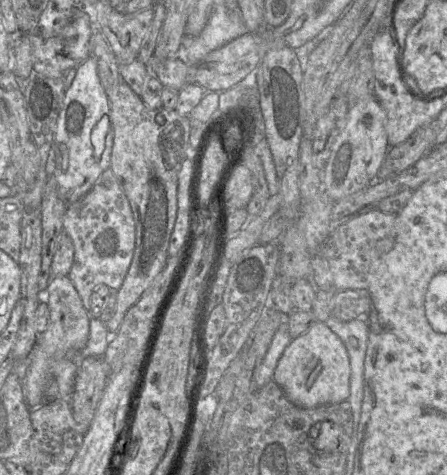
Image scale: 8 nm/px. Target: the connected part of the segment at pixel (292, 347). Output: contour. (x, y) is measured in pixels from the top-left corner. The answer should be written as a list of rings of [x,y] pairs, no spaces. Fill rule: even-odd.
[[[318,321],[306,333],[291,340],[278,361],[273,381],[282,389],[286,398],[300,408],[316,408],[346,401],[350,394],[350,361],[347,349],[324,322]]]

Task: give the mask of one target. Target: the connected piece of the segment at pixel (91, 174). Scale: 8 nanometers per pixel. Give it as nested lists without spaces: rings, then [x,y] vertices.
[[[90,56],[77,66],[73,82],[65,92],[63,107],[58,117],[54,136],[56,169],[53,176],[58,184],[61,199],[71,205],[84,197],[97,182],[101,174],[110,168],[114,132],[111,125],[101,156],[95,155],[91,142],[93,129],[103,116],[110,118],[110,102],[98,76],[96,59]]]

